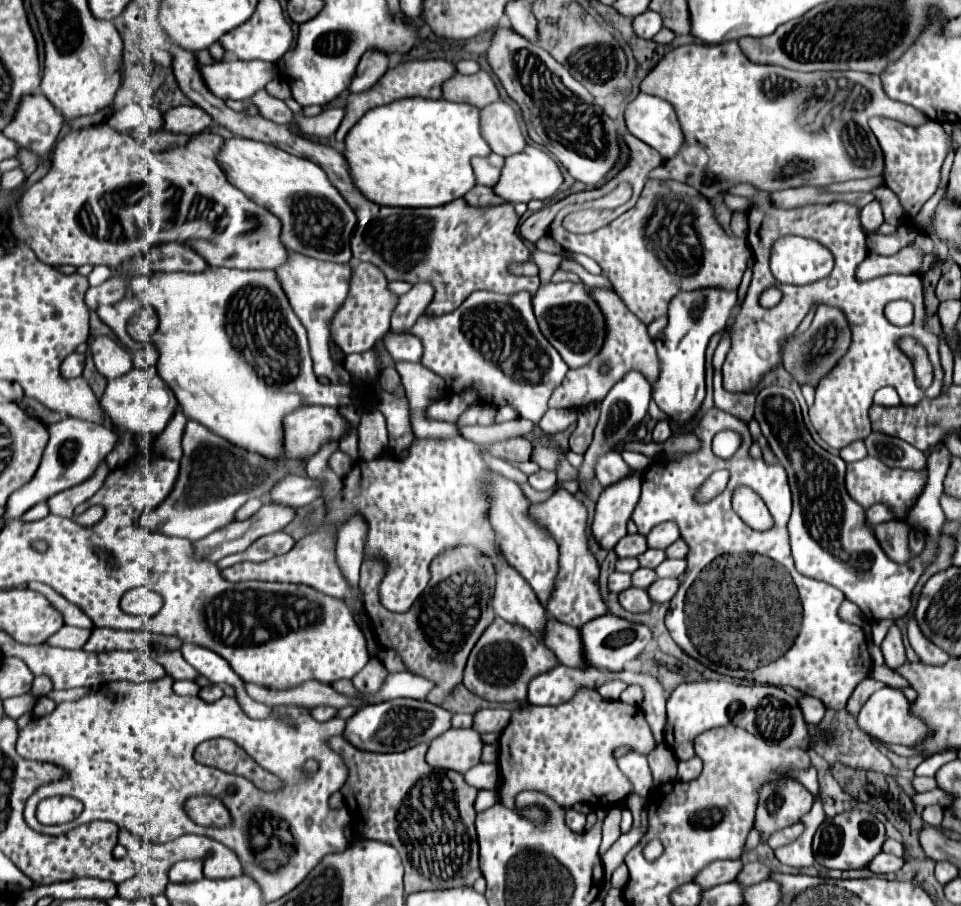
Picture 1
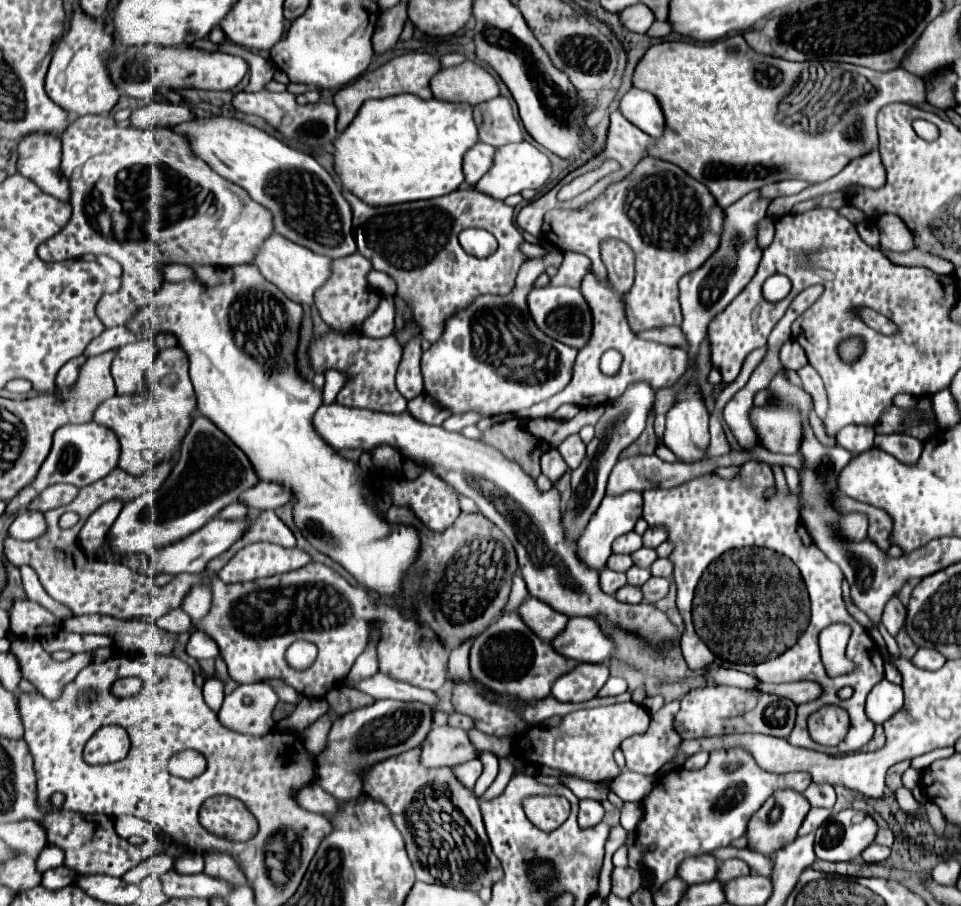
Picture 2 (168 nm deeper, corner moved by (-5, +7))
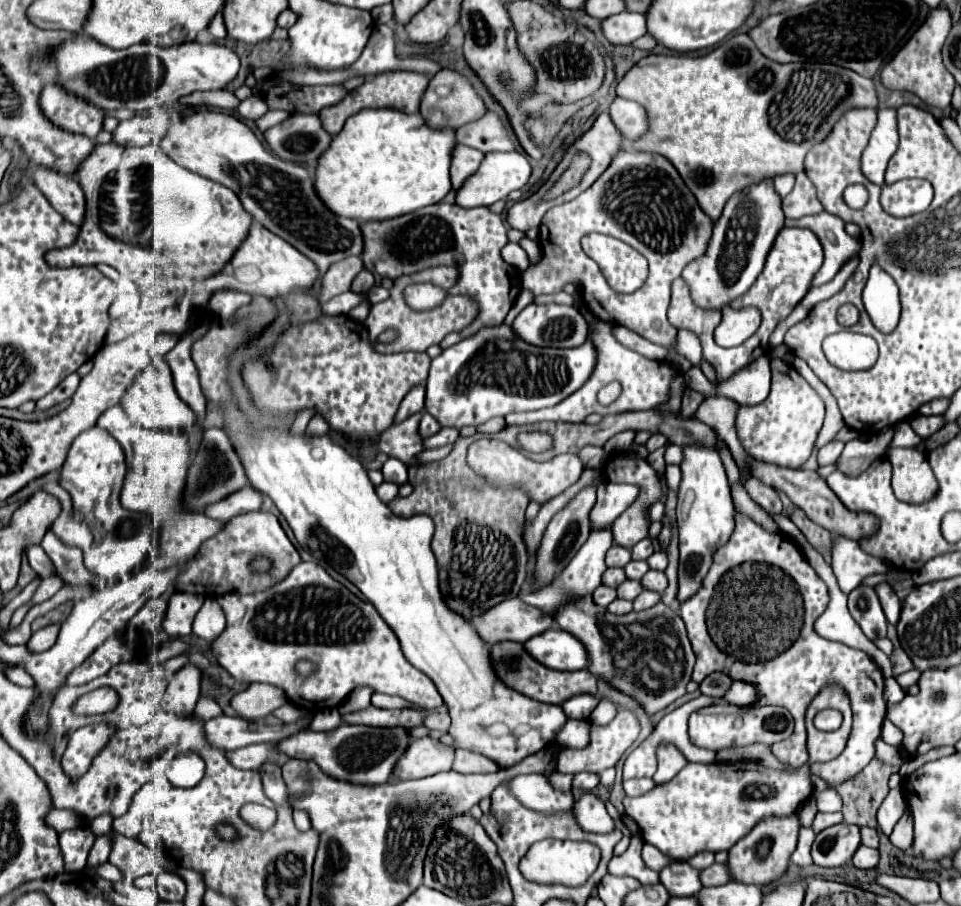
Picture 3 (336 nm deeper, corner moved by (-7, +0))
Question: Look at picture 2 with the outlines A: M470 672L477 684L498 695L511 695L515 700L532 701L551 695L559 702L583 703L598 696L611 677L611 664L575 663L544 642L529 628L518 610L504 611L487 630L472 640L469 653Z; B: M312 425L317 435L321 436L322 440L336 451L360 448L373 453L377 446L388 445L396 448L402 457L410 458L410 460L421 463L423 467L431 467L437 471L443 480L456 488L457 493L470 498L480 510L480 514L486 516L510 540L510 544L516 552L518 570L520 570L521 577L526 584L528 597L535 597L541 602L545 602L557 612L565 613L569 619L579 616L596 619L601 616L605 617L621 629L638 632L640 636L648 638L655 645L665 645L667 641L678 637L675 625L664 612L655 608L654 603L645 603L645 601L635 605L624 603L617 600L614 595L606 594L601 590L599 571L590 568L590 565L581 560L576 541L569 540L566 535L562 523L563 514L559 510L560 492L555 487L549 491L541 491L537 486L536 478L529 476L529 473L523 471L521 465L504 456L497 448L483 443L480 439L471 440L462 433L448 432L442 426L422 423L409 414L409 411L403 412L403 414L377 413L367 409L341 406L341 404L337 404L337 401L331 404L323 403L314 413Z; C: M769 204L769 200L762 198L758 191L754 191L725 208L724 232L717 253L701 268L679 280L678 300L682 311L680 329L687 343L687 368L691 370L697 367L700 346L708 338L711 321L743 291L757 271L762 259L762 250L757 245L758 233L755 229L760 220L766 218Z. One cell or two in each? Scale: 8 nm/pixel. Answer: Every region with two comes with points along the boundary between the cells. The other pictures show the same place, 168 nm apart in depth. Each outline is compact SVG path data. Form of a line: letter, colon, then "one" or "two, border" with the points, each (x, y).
A: two, border (575, 663), (572, 668), (564, 672), (551, 684), (550, 694)
B: one
C: one

